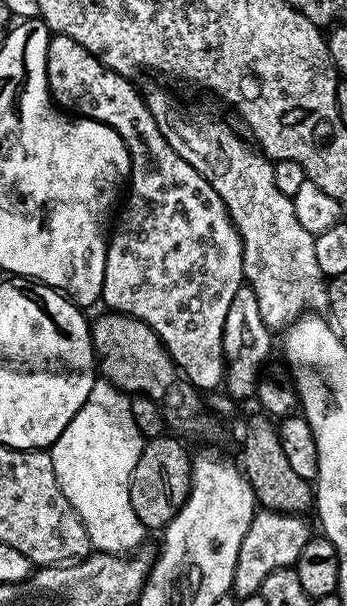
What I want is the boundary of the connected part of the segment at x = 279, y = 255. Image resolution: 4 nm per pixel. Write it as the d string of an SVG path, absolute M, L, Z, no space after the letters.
M162 87L145 92L144 98L164 141L220 193L220 201L224 201L240 233L242 278L256 293L264 325L278 333L311 309L325 308L328 279L316 262L315 236L300 225L291 196L276 189L273 162L257 146L246 144L228 124L218 119L197 119Z

